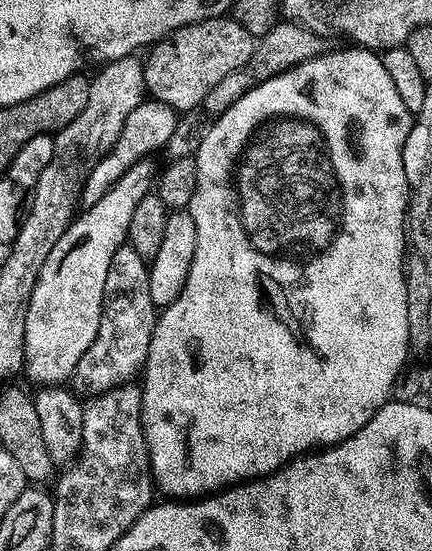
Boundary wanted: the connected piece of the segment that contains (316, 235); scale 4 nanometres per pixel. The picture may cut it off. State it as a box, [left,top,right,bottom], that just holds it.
[141,45,415,501]

